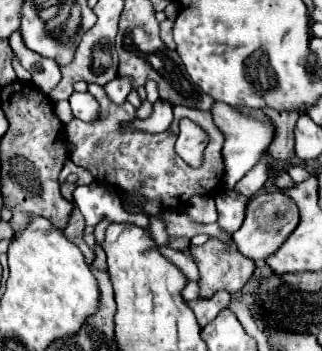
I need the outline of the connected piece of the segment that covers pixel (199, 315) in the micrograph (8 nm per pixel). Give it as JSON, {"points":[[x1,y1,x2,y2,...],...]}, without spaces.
{"points":[[220,291,210,299,196,299,196,301,188,301,188,307,194,311,198,325,206,327,222,309,226,309,230,303,230,293]]}

